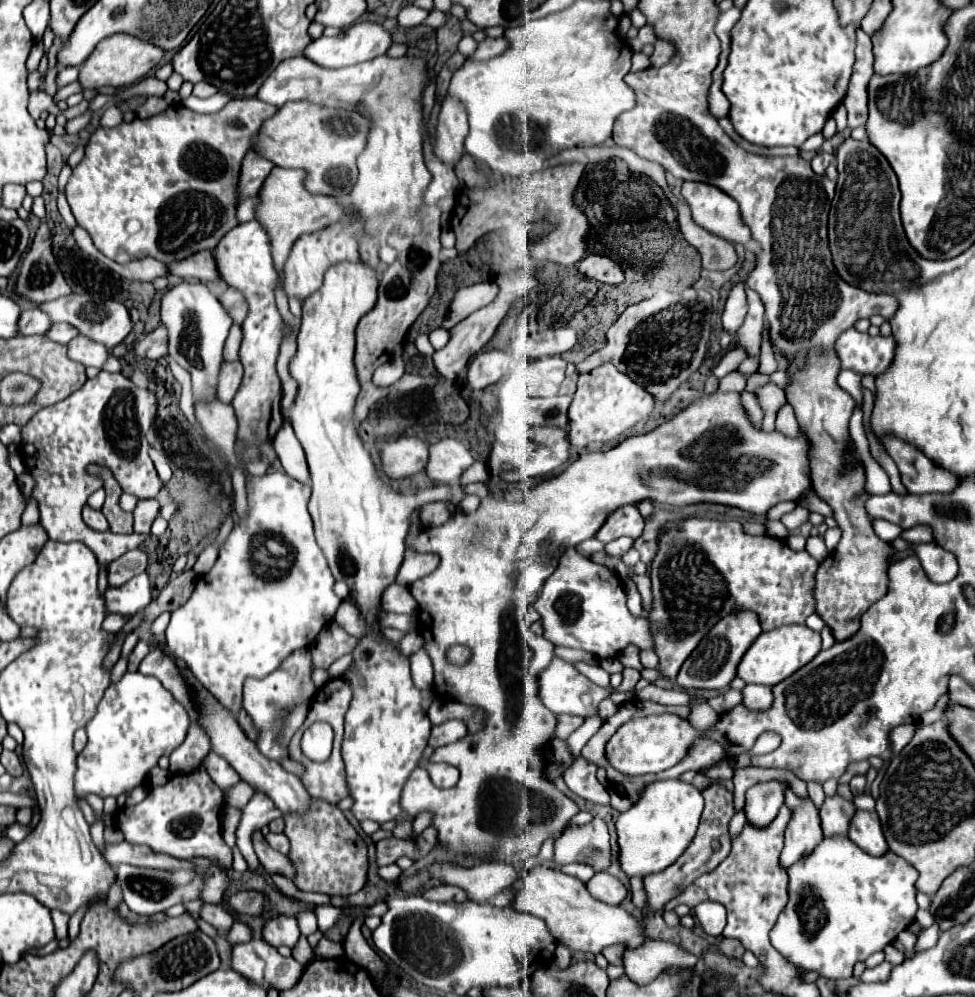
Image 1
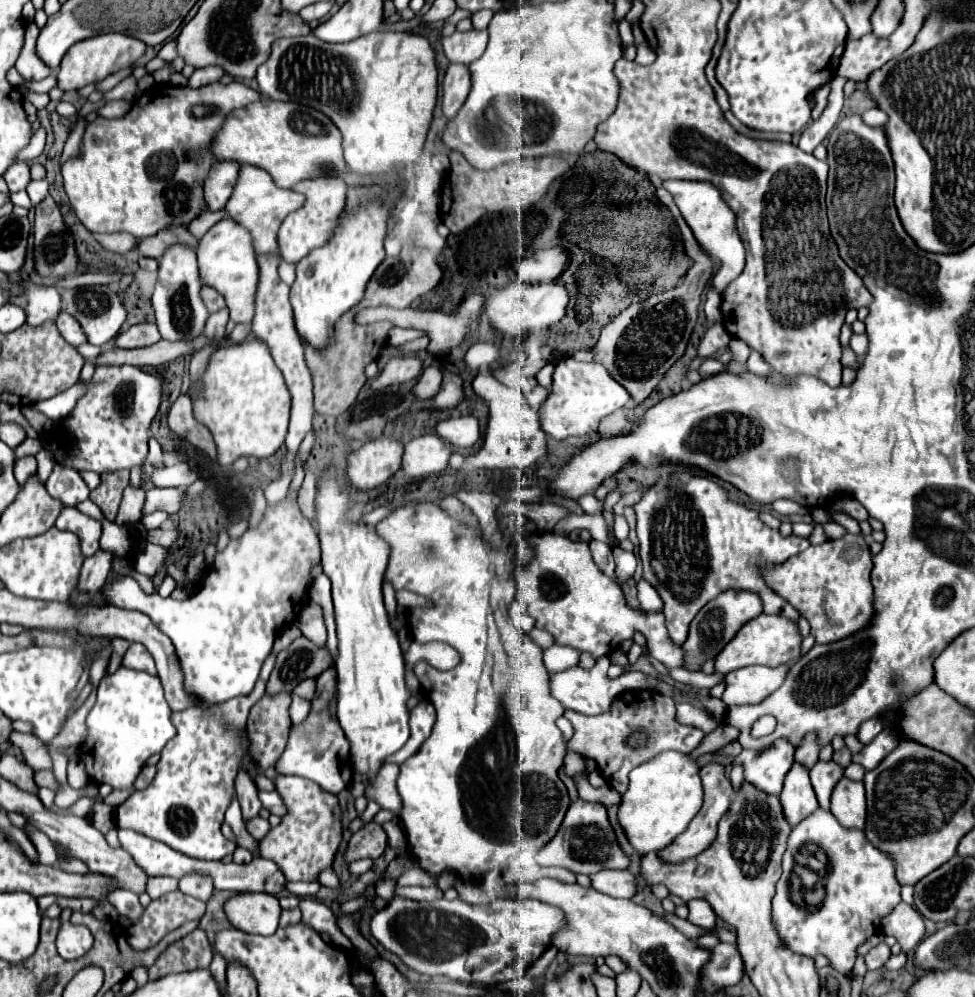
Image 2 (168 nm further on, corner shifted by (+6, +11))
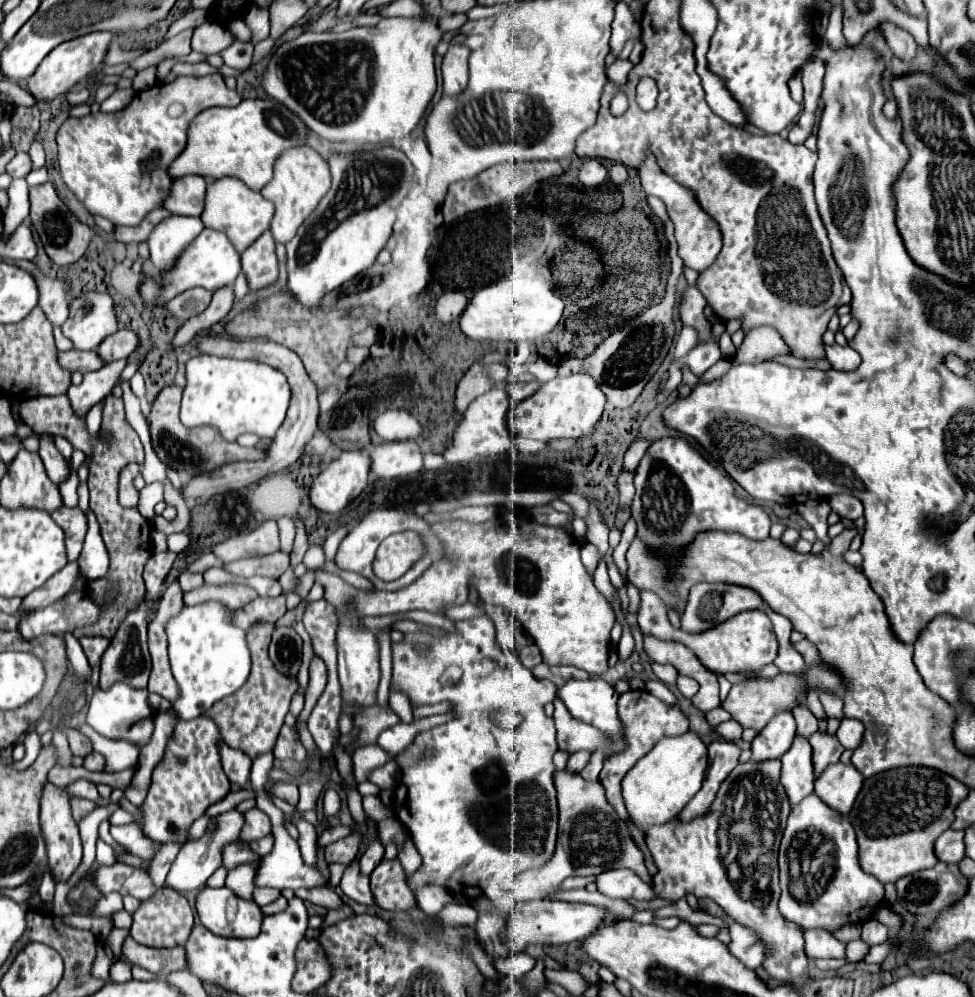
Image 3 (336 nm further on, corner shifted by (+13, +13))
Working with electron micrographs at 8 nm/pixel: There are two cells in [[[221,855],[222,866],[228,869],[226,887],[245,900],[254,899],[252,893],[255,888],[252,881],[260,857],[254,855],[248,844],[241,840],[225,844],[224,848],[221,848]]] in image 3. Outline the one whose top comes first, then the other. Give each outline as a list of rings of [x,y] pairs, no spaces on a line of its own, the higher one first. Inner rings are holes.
[[[235,840],[229,842],[229,844],[225,844],[224,848],[221,848],[221,855],[222,866],[228,870],[245,863],[250,863],[253,868],[256,868],[260,859],[259,856],[251,852],[248,844],[244,844],[241,840]]]
[[[250,863],[239,864],[239,866],[229,869],[226,887],[245,900],[254,899],[252,894],[255,890],[252,884],[255,875],[254,870],[255,868]]]

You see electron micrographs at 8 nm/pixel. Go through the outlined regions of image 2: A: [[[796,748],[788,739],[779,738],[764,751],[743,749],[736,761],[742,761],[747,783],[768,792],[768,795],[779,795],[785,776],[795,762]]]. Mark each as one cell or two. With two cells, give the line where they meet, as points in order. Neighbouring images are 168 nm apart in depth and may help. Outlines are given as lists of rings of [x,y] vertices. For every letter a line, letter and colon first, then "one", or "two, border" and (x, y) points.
A: one

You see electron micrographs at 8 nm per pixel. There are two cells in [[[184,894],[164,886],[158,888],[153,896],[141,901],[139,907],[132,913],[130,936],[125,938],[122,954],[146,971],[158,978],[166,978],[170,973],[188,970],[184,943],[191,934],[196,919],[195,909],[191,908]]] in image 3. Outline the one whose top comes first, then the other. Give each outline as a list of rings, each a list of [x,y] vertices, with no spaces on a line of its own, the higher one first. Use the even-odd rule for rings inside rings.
[[[164,886],[158,888],[153,896],[145,901],[141,901],[139,907],[132,913],[132,925],[129,930],[130,937],[140,945],[148,947],[175,947],[184,945],[191,934],[196,919],[195,909],[191,908],[184,894],[175,889]]]
[[[128,936],[122,946],[122,954],[129,962],[158,975],[158,978],[166,978],[170,973],[188,970],[184,945],[168,948],[148,947],[136,943]]]

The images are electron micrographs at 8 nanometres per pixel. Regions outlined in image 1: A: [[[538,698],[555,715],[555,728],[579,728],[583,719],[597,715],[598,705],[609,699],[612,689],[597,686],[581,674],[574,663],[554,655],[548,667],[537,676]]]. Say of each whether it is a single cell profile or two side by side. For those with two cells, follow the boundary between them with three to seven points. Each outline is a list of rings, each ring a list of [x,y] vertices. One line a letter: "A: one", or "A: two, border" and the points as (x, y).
A: two, border (555, 716), (558, 713), (563, 713), (583, 718)

